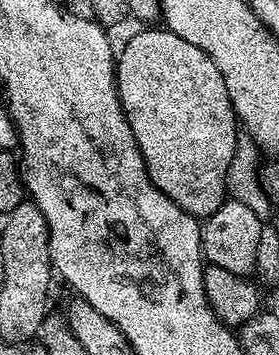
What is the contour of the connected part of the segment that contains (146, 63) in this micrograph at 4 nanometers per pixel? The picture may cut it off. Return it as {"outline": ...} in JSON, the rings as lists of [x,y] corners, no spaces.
{"outline":[[[141,29],[138,35],[133,35],[125,43],[125,48],[120,48],[119,54],[115,59],[115,70],[117,73],[117,95],[121,99],[121,111],[127,117],[131,125],[131,133],[137,142],[137,152],[141,155],[141,160],[145,164],[145,172],[149,175],[149,180],[154,183],[165,196],[173,201],[175,205],[183,208],[189,215],[204,221],[209,218],[219,205],[224,203],[227,198],[225,190],[225,174],[231,165],[231,157],[235,153],[235,145],[239,134],[239,124],[237,114],[233,112],[231,97],[227,97],[227,85],[223,85],[223,73],[215,69],[215,61],[203,49],[195,49],[191,41],[183,41],[175,32],[168,29],[153,31],[157,29]]]}

